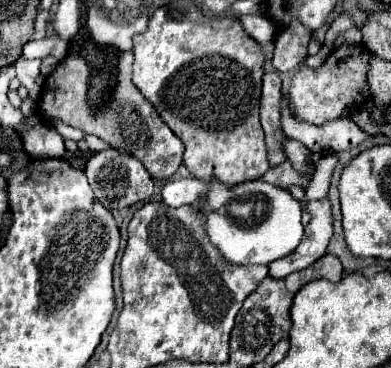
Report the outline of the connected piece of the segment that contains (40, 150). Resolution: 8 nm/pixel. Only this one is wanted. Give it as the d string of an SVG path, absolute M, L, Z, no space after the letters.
M48 124L38 126L26 126L24 128L24 148L32 158L38 160L50 160L50 158L62 158L66 152L62 136Z

